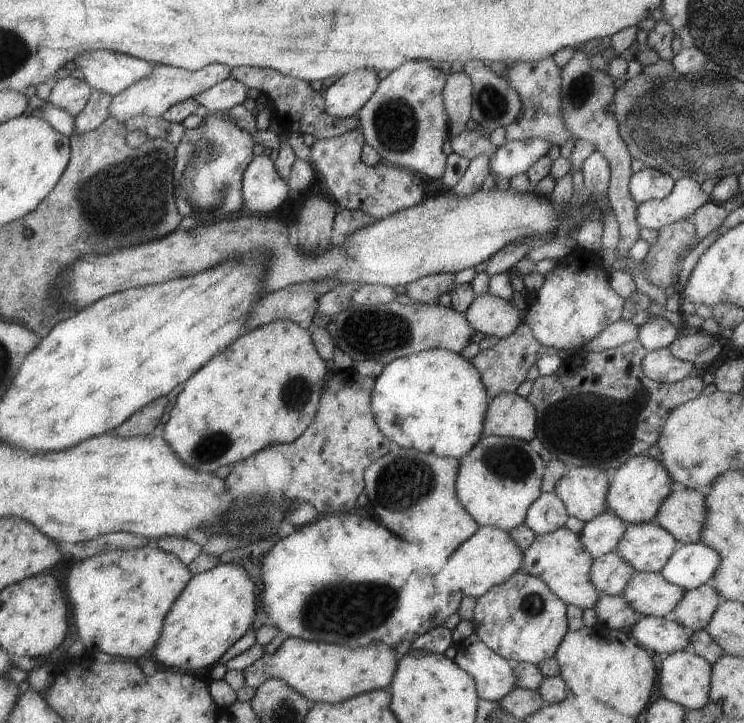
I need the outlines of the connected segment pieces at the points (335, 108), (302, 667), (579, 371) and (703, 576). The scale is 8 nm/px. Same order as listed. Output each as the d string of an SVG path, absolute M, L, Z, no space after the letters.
M368 68L346 74L327 88L324 94L324 110L332 118L353 116L372 98L378 84L380 82L376 72Z
M288 637L278 651L266 652L243 672L248 687L258 689L266 680L280 678L312 703L337 704L360 694L389 690L398 664L396 654L394 648L380 642L364 648L349 648Z
M639 340L601 352L576 352L566 356L562 366L550 374L540 376L533 382L532 392L527 400L538 412L536 438L550 450L554 460L562 460L567 466L597 467L614 472L630 458L645 455L659 442L662 428L670 414L678 406L702 395L702 378L687 377L674 383L658 383L651 380L643 370L643 360L648 351Z
M698 541L685 544L676 550L659 573L668 582L687 591L711 582L720 563L721 556L717 550Z

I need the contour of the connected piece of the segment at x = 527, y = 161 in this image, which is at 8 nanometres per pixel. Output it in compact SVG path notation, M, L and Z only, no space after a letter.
M544 138L505 142L491 158L490 174L510 181L512 176L526 173L538 158L547 156L551 147L552 142Z

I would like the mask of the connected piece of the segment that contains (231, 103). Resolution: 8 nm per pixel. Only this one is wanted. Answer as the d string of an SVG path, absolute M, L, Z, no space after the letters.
M229 78L208 90L204 90L202 94L198 94L194 98L210 113L226 112L244 103L248 98L248 91L249 89L242 82Z

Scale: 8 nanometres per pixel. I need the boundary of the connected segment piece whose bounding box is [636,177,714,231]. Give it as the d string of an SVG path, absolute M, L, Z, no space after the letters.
M692 178L675 180L672 193L667 198L646 201L637 206L636 222L641 229L658 231L668 224L690 218L706 202L714 203L712 196L704 193L700 186Z

